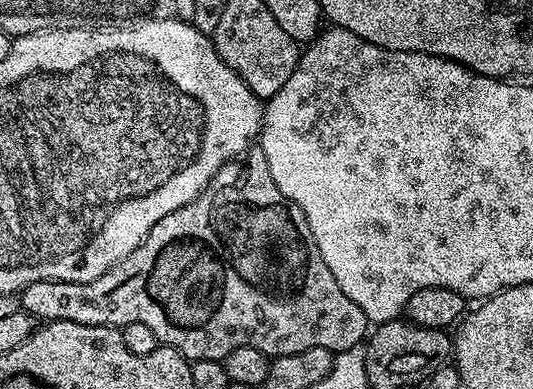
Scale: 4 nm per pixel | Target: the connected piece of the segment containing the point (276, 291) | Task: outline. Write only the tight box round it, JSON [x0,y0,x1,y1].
[20,147,368,362]

